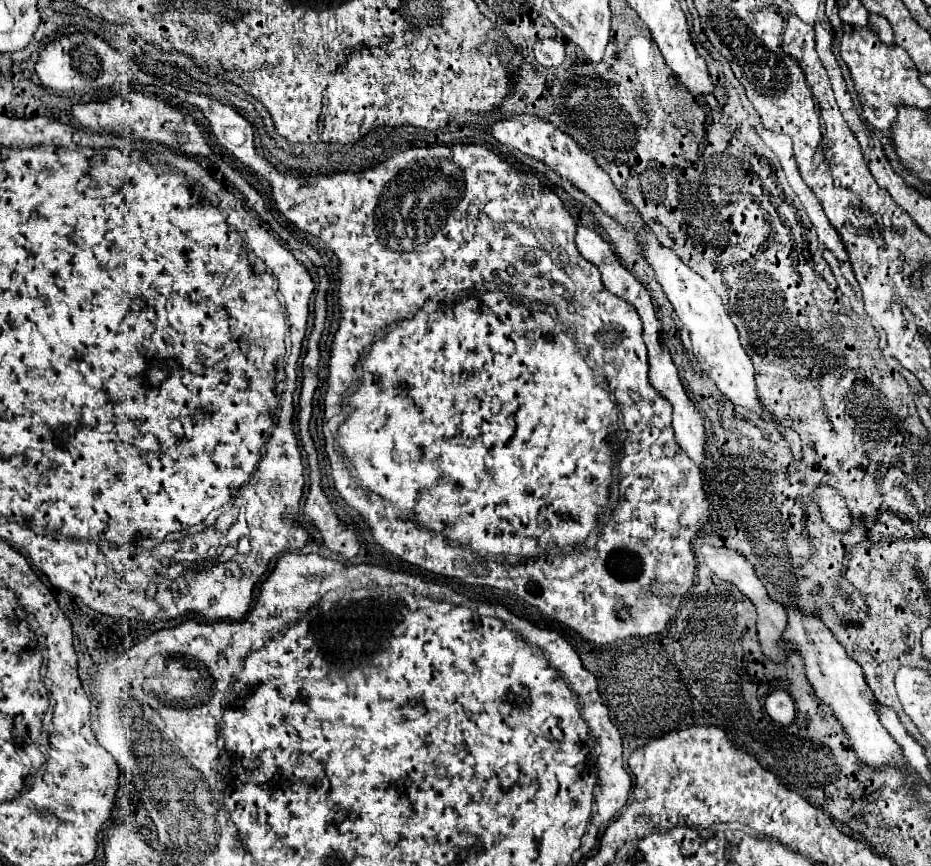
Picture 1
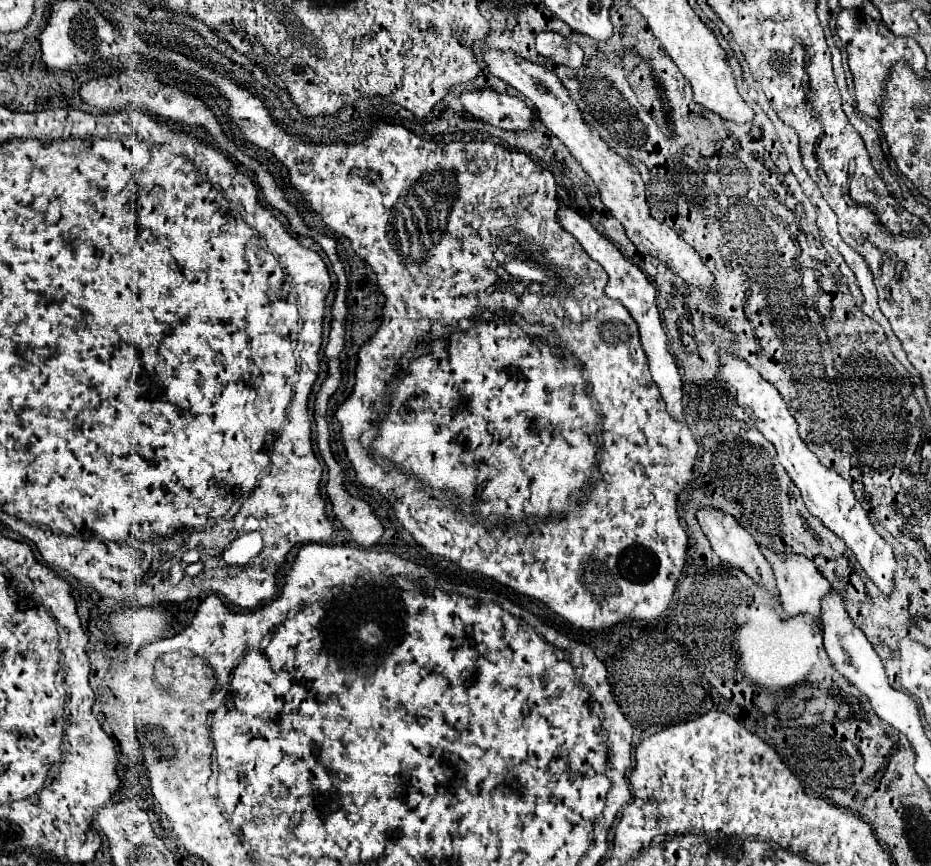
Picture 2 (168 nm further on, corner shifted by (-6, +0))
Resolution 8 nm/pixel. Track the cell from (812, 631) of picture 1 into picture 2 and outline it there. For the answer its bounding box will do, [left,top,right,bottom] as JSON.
[762,548,832,628]

